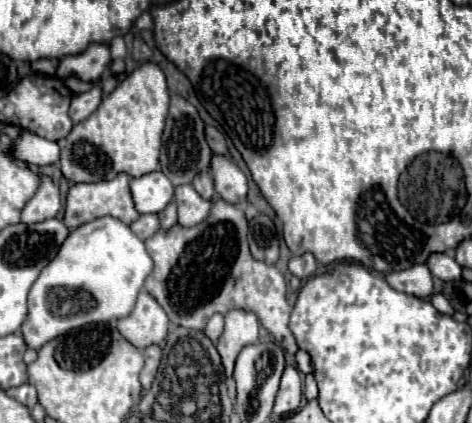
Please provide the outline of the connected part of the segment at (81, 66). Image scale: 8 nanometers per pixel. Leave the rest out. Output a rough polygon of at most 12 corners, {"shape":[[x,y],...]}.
{"shape":[[106,44],[62,58],[56,76],[98,80],[110,64]]}

